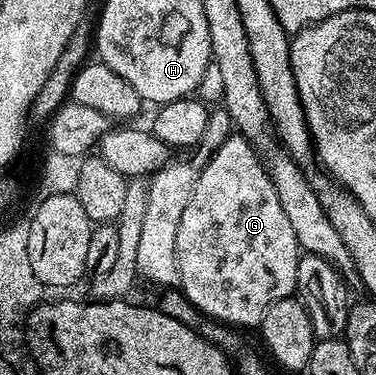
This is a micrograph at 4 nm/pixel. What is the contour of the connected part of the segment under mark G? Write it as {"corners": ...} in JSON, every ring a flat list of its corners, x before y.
{"corners":[[233,133,212,154,212,159,200,167,198,184,190,192,190,200,182,212,182,224,178,224,176,241,179,289,190,304,197,307,207,319,227,326,259,327,264,313,283,298,296,293,296,273,302,257,302,249,290,225,285,209,279,203,271,176,261,155,240,133]]}

